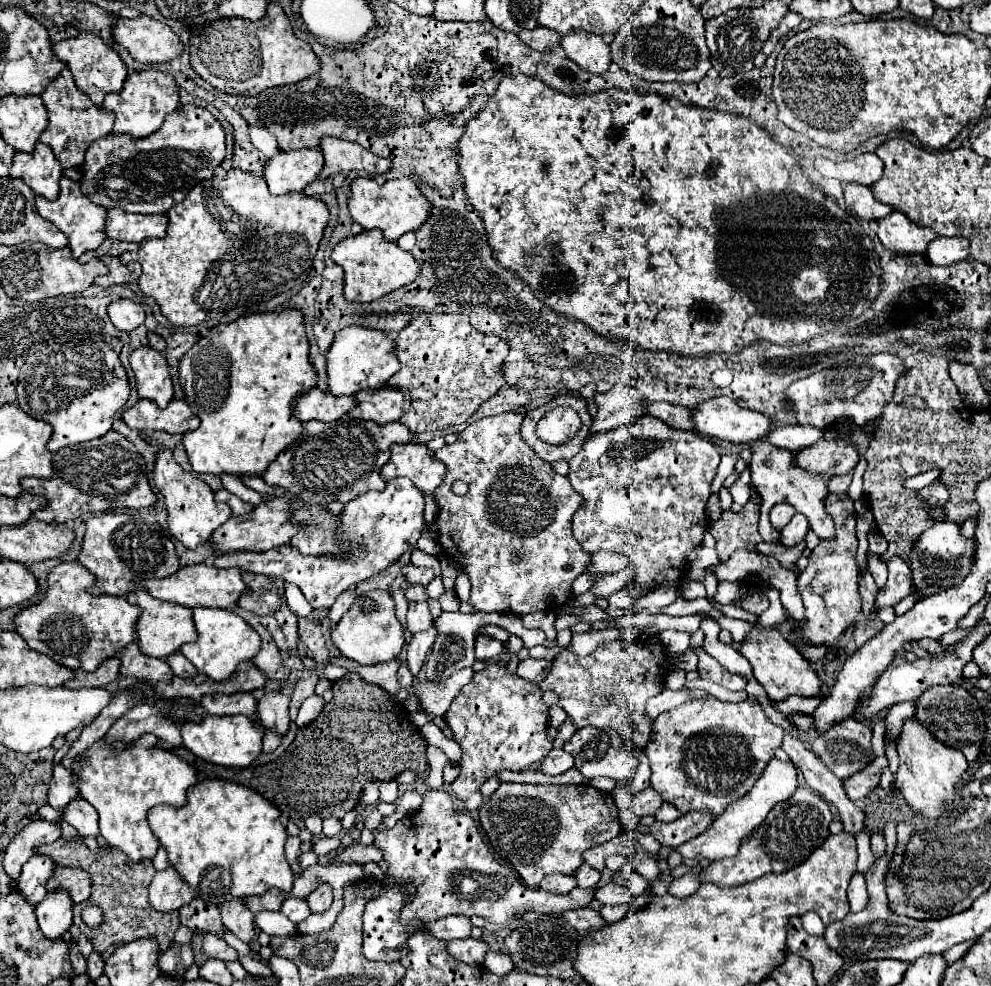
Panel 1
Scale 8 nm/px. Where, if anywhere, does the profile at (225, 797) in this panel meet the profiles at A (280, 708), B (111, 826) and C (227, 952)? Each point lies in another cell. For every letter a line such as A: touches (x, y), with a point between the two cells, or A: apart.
A: apart
B: touches (170, 805)
C: apart

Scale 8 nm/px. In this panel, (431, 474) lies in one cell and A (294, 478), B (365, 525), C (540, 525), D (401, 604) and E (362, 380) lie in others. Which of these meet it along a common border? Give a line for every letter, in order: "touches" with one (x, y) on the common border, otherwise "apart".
A: touches (386, 462)
B: touches (408, 479)
C: touches (445, 469)
D: apart
E: apart

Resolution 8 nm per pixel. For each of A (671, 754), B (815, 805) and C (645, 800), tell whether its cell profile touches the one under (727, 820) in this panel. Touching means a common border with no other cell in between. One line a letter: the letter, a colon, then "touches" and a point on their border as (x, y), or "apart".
A: touches (747, 791)
B: touches (757, 827)
C: apart

